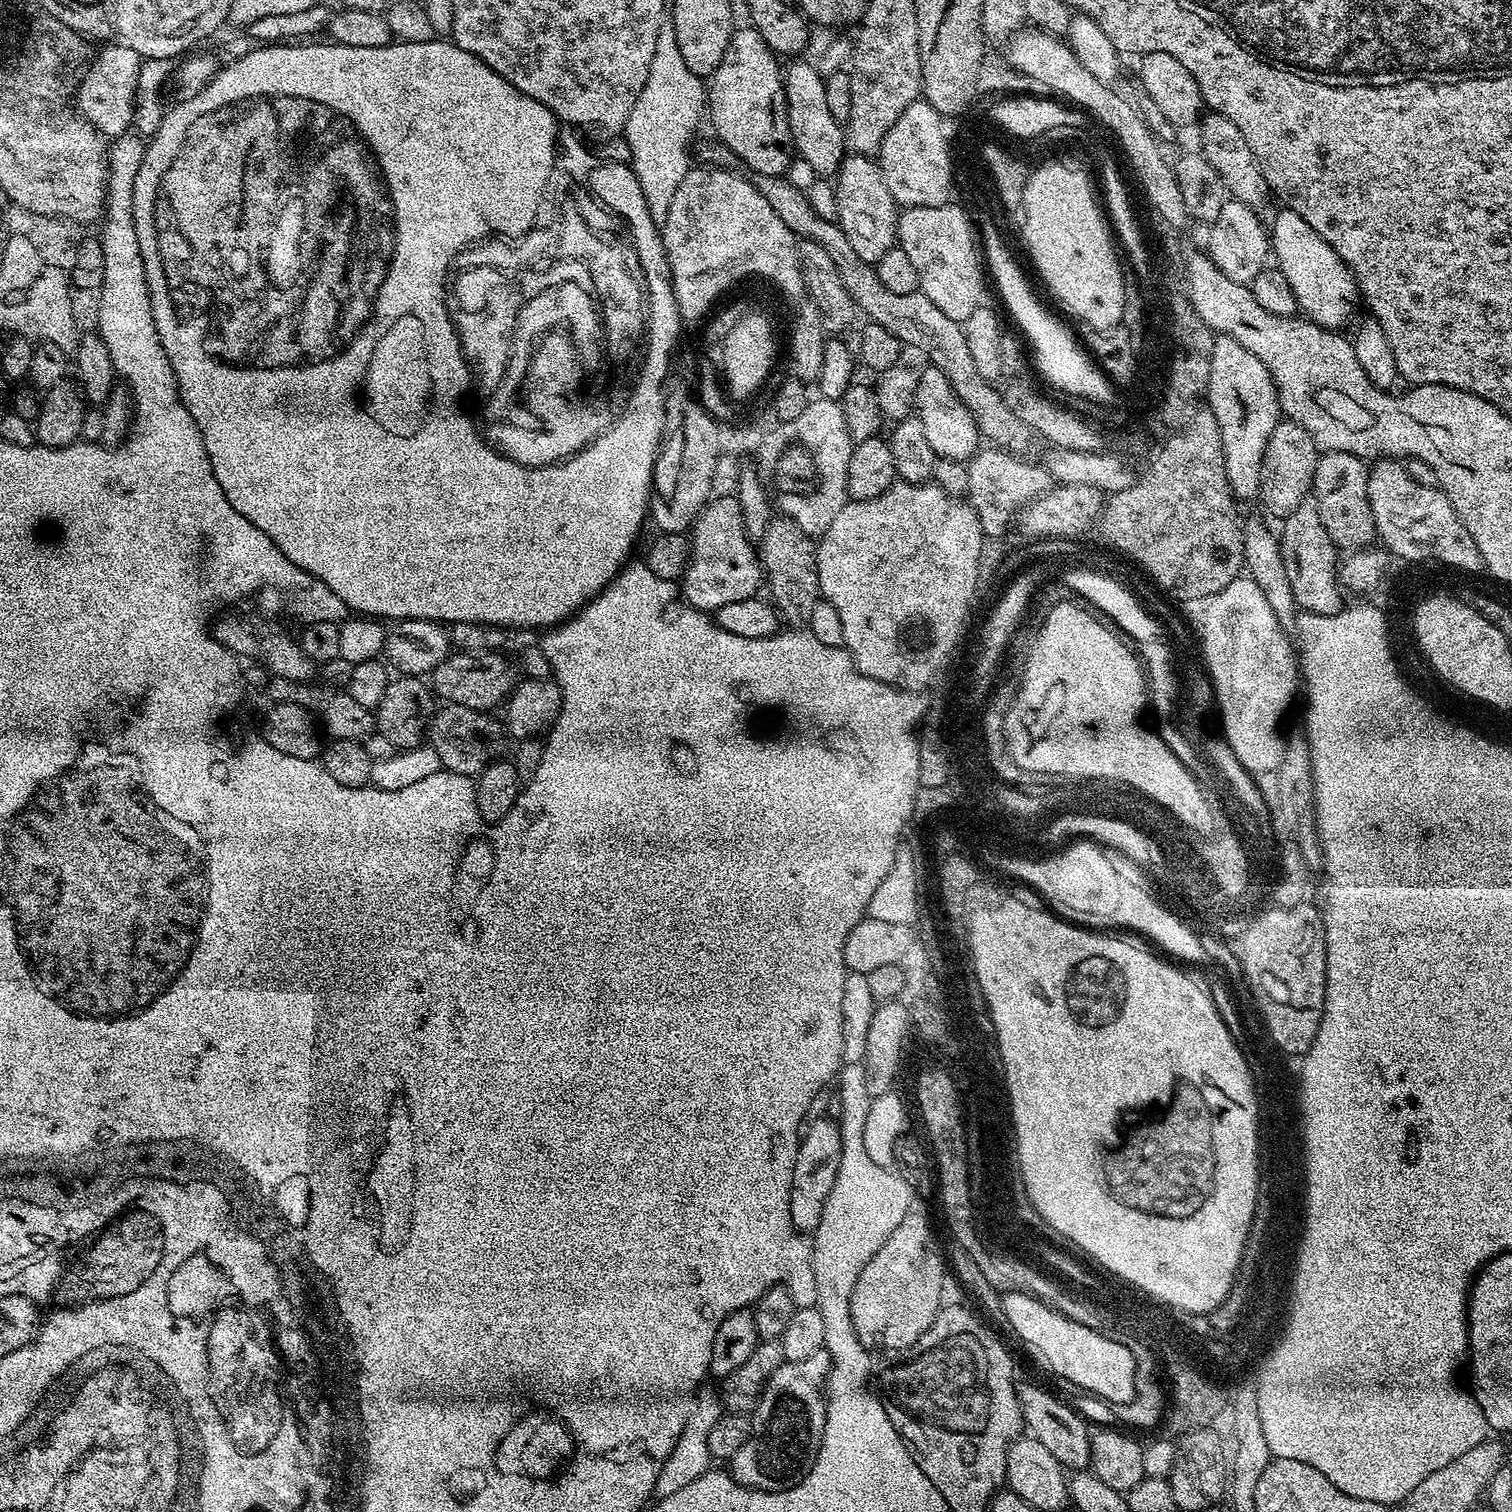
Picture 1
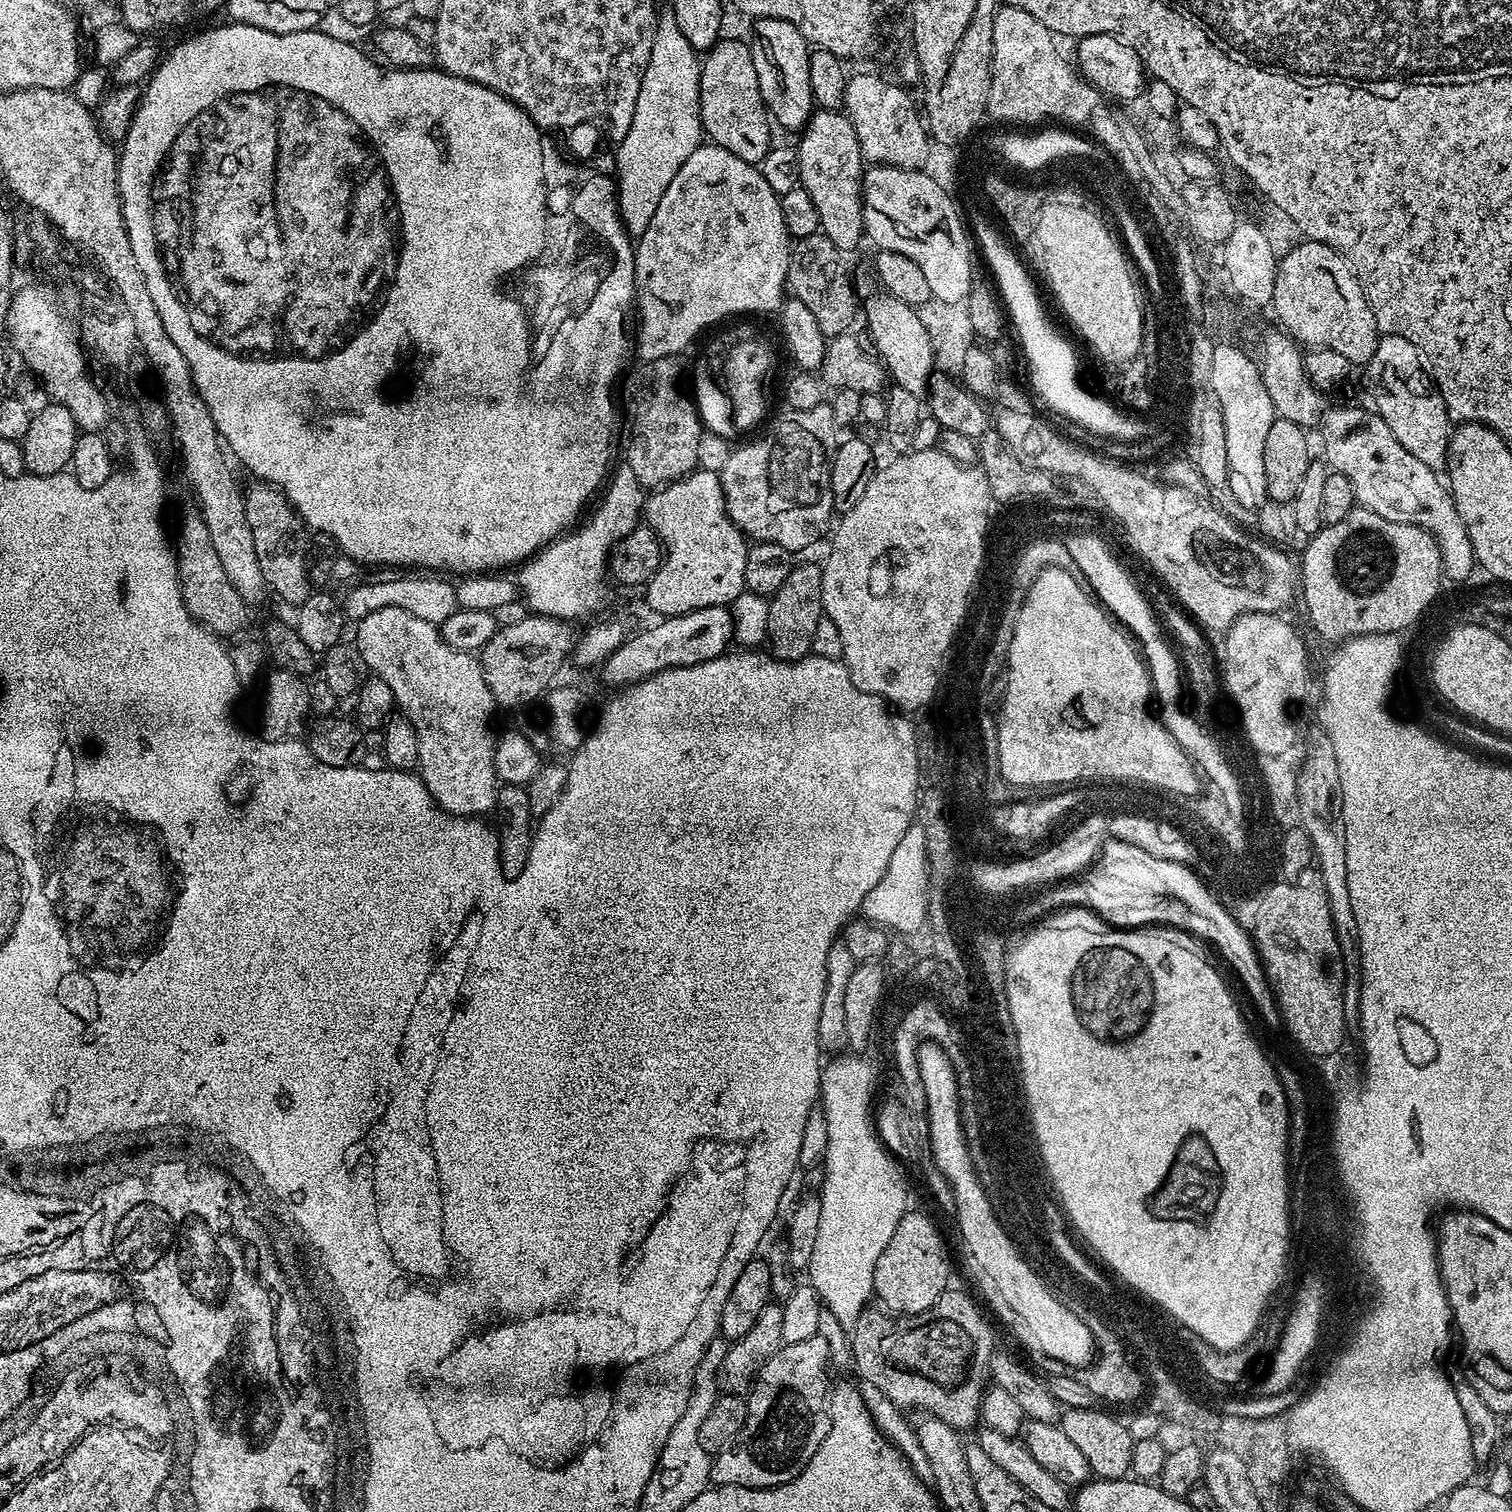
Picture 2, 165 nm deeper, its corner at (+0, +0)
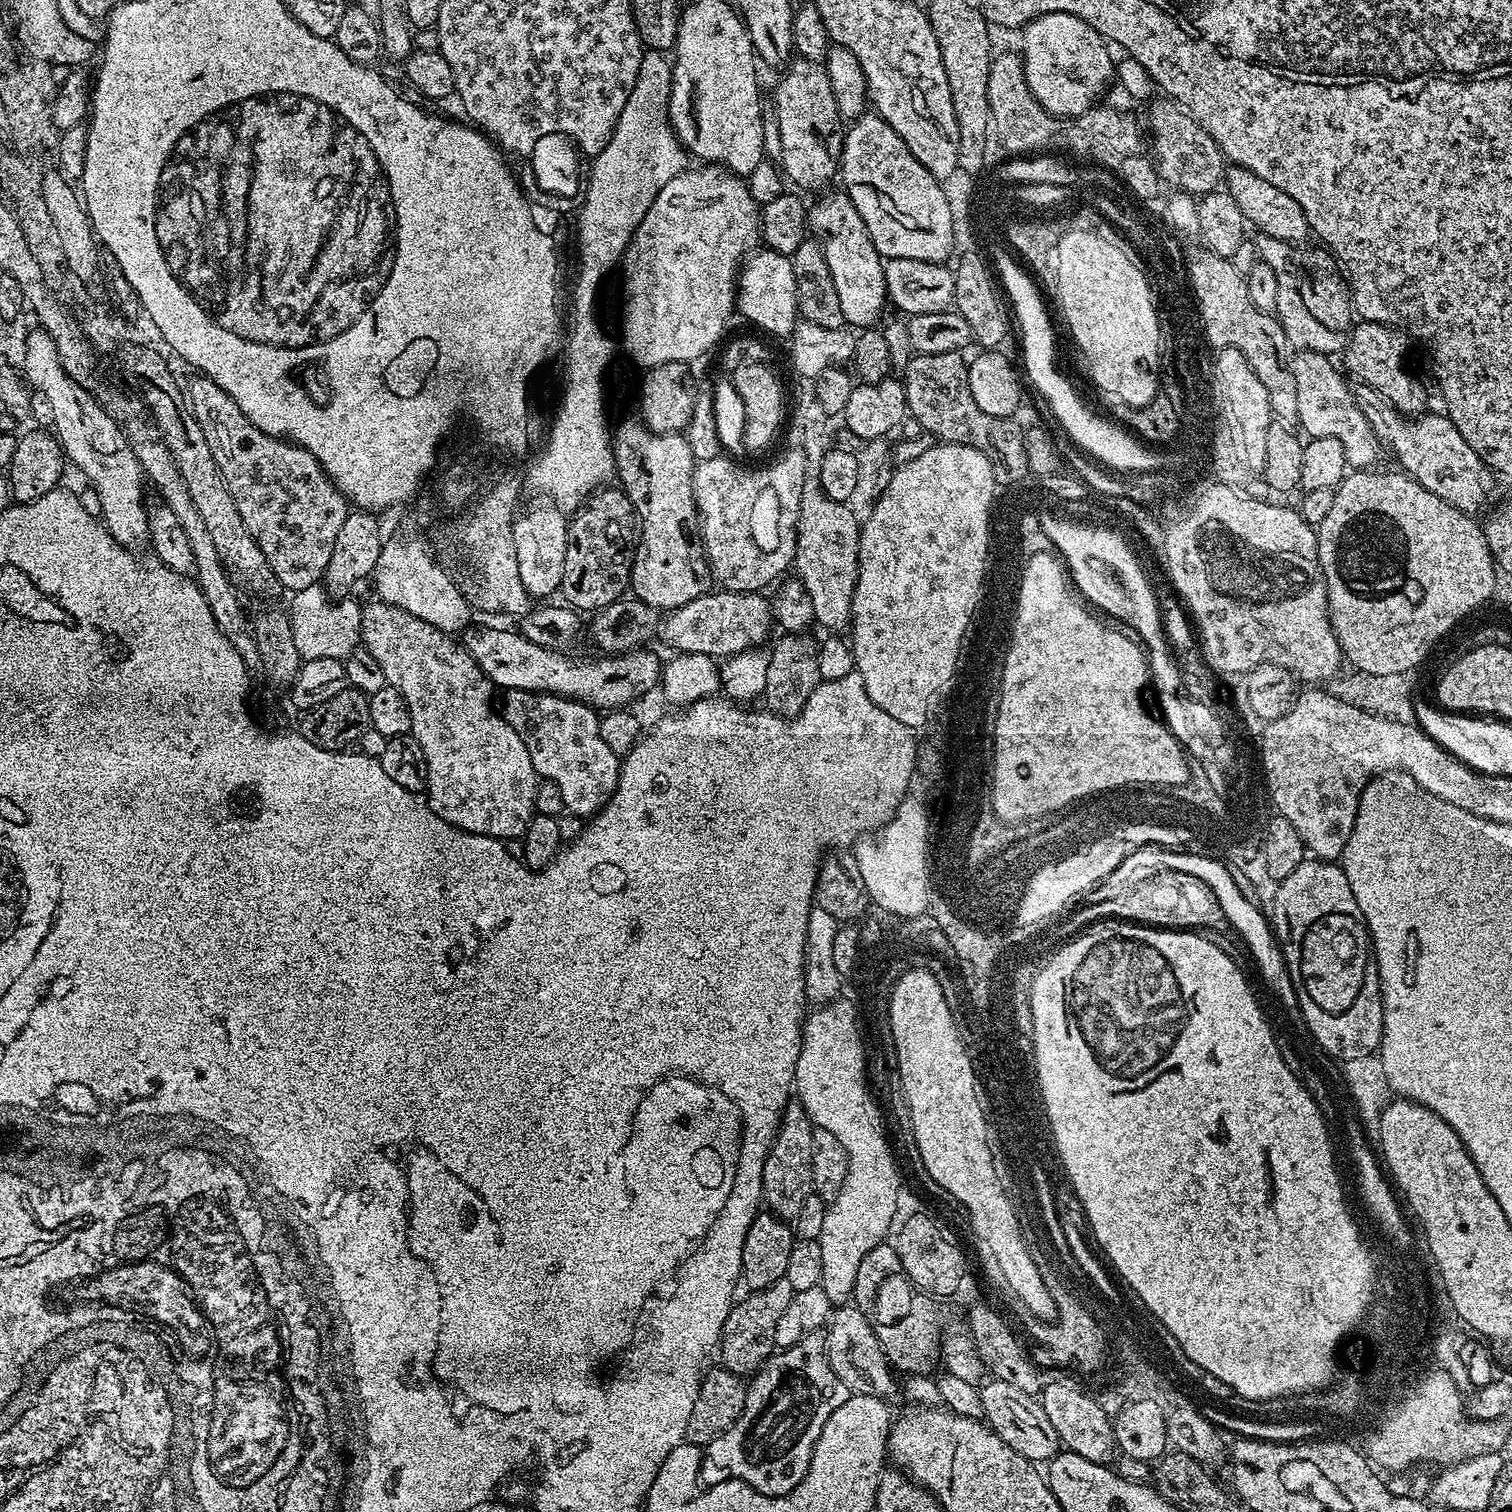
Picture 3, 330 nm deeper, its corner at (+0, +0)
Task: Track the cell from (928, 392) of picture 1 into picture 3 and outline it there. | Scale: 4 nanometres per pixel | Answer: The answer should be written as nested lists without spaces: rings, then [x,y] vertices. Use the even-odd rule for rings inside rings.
[[[825,191],[821,195],[825,196],[808,208],[808,227],[824,251],[826,266],[830,266],[830,276],[834,278],[834,288],[838,290],[845,325],[856,330],[868,330],[881,323],[886,312],[884,304],[889,303],[888,287],[884,281],[884,260],[878,254],[866,230],[866,222],[862,222],[862,214],[858,214],[848,193],[832,191]]]

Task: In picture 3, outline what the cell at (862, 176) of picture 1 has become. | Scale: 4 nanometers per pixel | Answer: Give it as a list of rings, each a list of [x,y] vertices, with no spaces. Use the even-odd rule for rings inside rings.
[[[796,58],[783,69],[782,75],[784,77],[776,84],[776,128],[780,131],[779,167],[791,183],[793,180],[797,184],[797,186],[795,185],[797,189],[827,189],[831,185],[828,183],[835,176],[837,179],[840,172],[840,155],[844,152],[844,134],[846,131],[838,110],[838,102],[834,102],[834,90],[830,86],[828,72],[824,69],[823,64],[815,64],[809,60]]]

